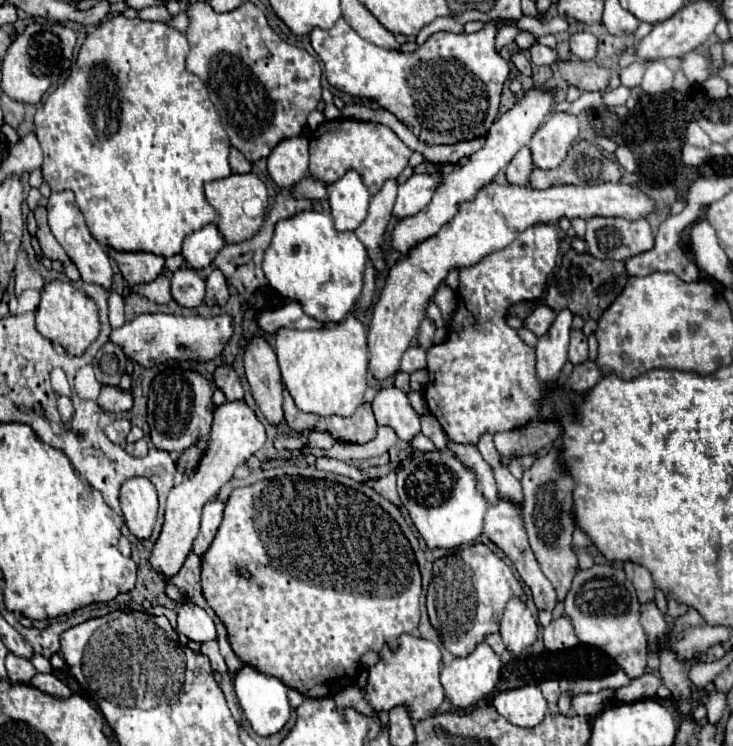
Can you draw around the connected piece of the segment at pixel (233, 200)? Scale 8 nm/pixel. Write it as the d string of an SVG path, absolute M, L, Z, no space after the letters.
M247 173L247 175L229 175L225 179L219 179L219 181L211 181L205 185L205 197L207 201L215 207L215 211L219 213L219 231L221 235L225 237L227 243L241 243L241 241L247 241L251 239L253 235L259 233L261 225L263 225L265 214L251 217L248 216L243 205L245 201L256 198L263 202L263 205L268 205L268 191L265 187L265 183L255 175L255 173Z

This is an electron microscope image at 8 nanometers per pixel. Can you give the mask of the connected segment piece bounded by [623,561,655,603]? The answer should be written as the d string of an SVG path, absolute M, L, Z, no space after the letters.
M625 561L623 567L625 567L625 573L627 573L627 579L631 579L631 583L637 589L639 601L641 603L651 601L653 599L653 591L655 591L651 573L643 565L637 565L637 563L631 563L631 561Z

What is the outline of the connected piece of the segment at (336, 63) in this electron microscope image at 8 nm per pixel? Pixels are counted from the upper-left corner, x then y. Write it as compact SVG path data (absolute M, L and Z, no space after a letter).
M339 19L331 29L313 29L311 45L325 65L325 75L331 87L357 99L375 99L383 109L397 115L399 121L403 121L417 135L417 139L427 145L455 145L459 141L483 137L497 117L501 89L509 77L509 61L495 51L495 35L497 27L491 21L481 31L471 35L455 35L445 31L435 33L417 51L403 53L387 51L361 39L355 31L351 31L345 19Z

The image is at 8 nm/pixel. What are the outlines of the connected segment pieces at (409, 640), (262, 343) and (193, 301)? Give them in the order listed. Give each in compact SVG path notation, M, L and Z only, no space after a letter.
M403 635L399 639L401 647L397 653L391 653L387 647L379 653L381 661L369 669L369 683L367 683L367 699L375 711L389 713L395 705L403 705L411 713L411 721L427 719L437 713L441 703L445 701L445 691L439 683L441 673L441 651L433 641Z
M255 337L247 345L245 375L263 415L269 419L269 423L279 425L283 421L283 381L275 351L263 337Z
M179 269L171 277L171 297L179 307L199 307L205 303L205 281L193 269Z

